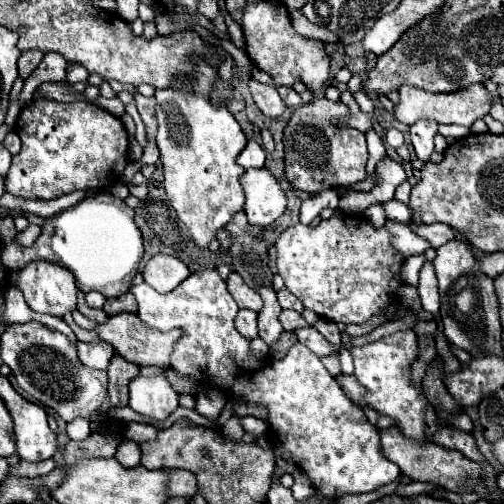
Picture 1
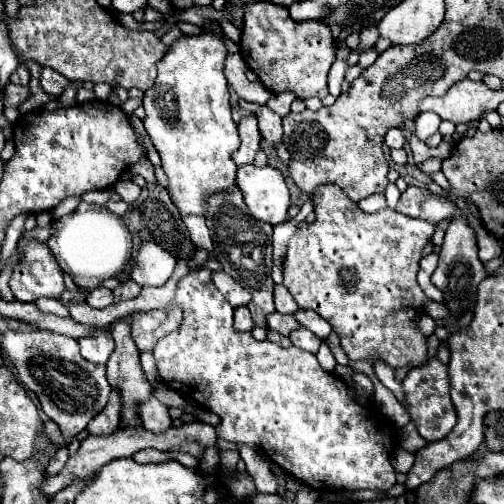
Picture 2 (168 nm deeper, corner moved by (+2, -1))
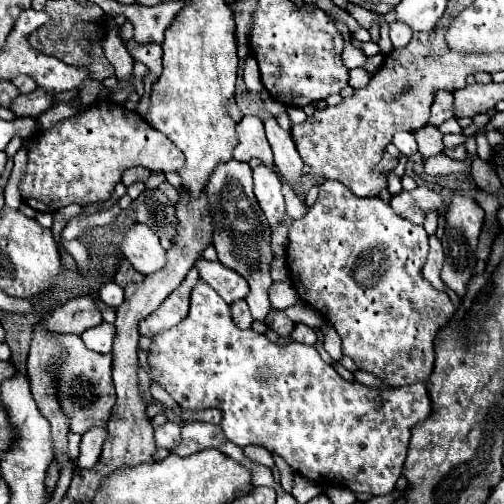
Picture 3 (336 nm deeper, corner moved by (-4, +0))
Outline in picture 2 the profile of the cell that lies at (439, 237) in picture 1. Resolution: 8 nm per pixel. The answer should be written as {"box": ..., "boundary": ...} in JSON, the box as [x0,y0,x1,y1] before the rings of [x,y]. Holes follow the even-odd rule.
{"box":[282,184,434,370],"boundary":[[[322,184],[316,194],[312,194],[312,200],[316,220],[304,230],[296,230],[288,242],[282,268],[284,286],[290,290],[300,308],[318,312],[332,326],[350,360],[380,358],[394,370],[426,364],[426,338],[418,330],[418,320],[425,314],[428,298],[416,282],[416,272],[422,250],[434,234],[434,226],[424,220],[408,218],[392,208],[366,214],[356,202],[344,196],[342,188],[336,188],[334,184]]]}

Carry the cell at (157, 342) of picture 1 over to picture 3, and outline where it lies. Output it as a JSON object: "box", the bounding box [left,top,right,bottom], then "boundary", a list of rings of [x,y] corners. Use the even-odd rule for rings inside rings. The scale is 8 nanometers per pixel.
{"box":[140,269,198,337],"boundary":[[[190,269],[182,285],[152,313],[148,315],[146,321],[140,323],[140,335],[144,337],[154,337],[160,331],[176,327],[182,319],[188,315],[188,305],[190,305],[190,291],[198,281],[198,269]]]}

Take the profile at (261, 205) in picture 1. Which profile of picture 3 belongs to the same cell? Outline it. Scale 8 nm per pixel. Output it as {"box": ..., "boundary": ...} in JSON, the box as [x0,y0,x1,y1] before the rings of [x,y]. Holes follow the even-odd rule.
{"box":[254,165,294,257],"boundary":[[[266,165],[254,167],[254,195],[272,227],[274,253],[276,257],[282,257],[284,251],[280,251],[280,247],[288,245],[288,229],[292,227],[294,219],[286,213],[282,181],[272,167]]]}

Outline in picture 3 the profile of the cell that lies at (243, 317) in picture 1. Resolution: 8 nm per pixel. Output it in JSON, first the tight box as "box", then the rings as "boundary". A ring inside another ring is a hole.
{"box":[230,301,252,329],"boundary":[[[238,301],[238,303],[232,303],[230,305],[232,309],[232,319],[234,323],[240,327],[240,329],[250,329],[252,325],[252,315],[250,315],[250,309],[248,309],[248,303],[246,301]]]}

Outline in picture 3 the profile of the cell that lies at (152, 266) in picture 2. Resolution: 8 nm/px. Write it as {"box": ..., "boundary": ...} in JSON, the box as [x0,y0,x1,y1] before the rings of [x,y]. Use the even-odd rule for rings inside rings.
{"box":[122,225,166,275],"boundary":[[[134,225],[122,241],[122,253],[142,275],[152,275],[166,267],[166,249],[160,245],[158,235],[146,225]]]}

